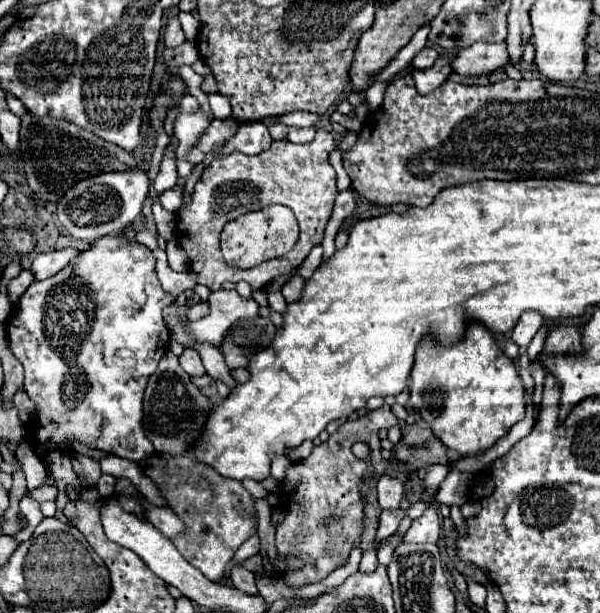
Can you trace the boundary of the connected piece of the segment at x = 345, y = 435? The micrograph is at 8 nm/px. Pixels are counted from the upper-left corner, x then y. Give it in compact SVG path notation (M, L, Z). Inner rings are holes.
M385 404L383 408L371 410L357 420L347 420L337 432L329 436L327 442L313 448L309 458L299 460L287 468L287 476L281 480L283 506L287 514L285 520L277 526L277 556L285 564L289 556L303 562L303 566L297 570L289 568L287 564L287 570L281 574L283 582L289 588L301 588L305 584L321 582L335 568L345 566L349 552L361 544L367 504L361 496L361 480L365 480L367 472L375 474L377 478L387 472L391 478L397 478L403 484L411 480L409 472L401 468L401 462L385 460L381 456L379 430L391 426L397 426L397 418ZM355 442L367 442L371 446L371 468L365 468L365 460L357 460L353 456L351 446Z

